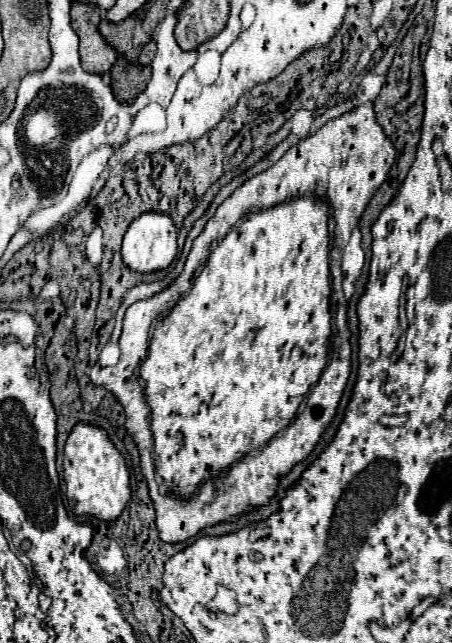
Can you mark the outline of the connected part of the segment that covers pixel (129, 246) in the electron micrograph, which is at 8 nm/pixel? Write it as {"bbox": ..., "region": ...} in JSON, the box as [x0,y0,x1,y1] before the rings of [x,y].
{"bbox":[122,212,178,274],"region":[[[146,212],[140,218],[136,218],[130,224],[130,228],[126,230],[124,242],[122,242],[122,260],[134,272],[150,274],[156,270],[164,270],[176,258],[176,252],[178,252],[176,238],[178,238],[178,232],[176,232],[176,226],[168,214]]]}

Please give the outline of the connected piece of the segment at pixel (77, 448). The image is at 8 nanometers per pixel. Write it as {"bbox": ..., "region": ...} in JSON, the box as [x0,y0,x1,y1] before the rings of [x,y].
{"bbox":[64,422,130,520],"region":[[[78,422],[64,446],[66,498],[74,514],[92,514],[100,520],[116,520],[130,500],[130,474],[124,456],[116,450],[102,426]]]}

